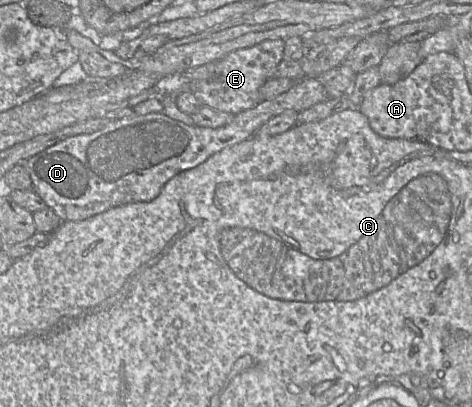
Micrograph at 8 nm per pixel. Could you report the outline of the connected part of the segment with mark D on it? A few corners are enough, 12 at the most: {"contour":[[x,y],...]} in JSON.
{"contour":[[318,78],[218,128],[111,119],[24,165],[62,221],[154,200],[175,175],[327,98]]}

